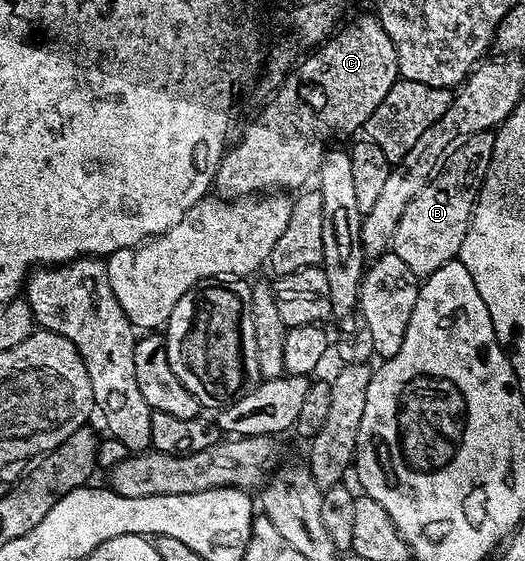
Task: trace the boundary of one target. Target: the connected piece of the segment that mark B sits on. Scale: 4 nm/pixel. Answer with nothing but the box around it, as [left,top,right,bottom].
[390,131,495,276]

